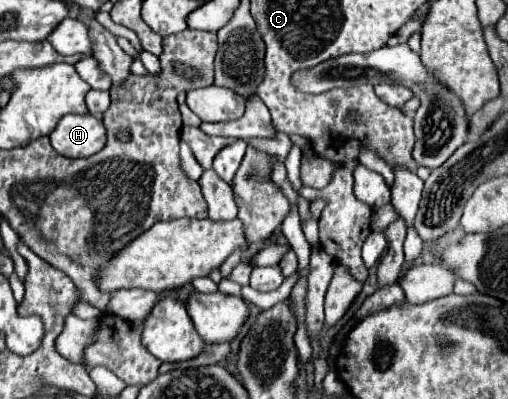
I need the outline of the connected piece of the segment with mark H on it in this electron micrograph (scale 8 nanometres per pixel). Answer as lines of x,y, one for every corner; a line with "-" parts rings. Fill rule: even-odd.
66,115
50,135
50,141
64,157
90,157
106,145
106,129
94,115

